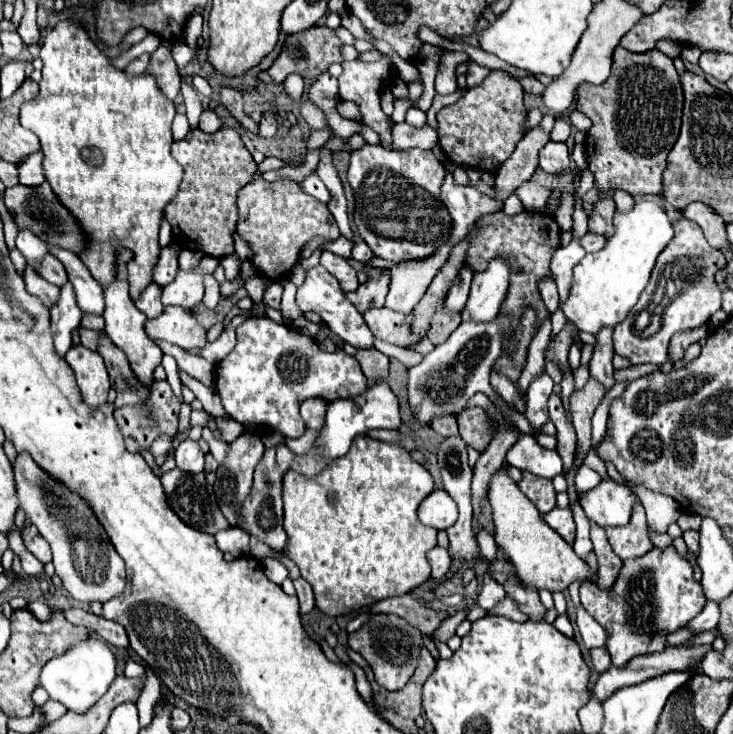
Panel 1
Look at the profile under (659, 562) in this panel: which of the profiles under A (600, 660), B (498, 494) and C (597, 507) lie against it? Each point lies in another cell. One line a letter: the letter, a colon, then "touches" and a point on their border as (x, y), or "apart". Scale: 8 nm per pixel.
A: touches (609, 654)
B: touches (589, 581)
C: apart

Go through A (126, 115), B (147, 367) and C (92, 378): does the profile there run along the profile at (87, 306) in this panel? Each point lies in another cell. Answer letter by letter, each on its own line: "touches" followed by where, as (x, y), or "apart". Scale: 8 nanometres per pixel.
A: touches (91, 273)
B: touches (104, 303)
C: apart

